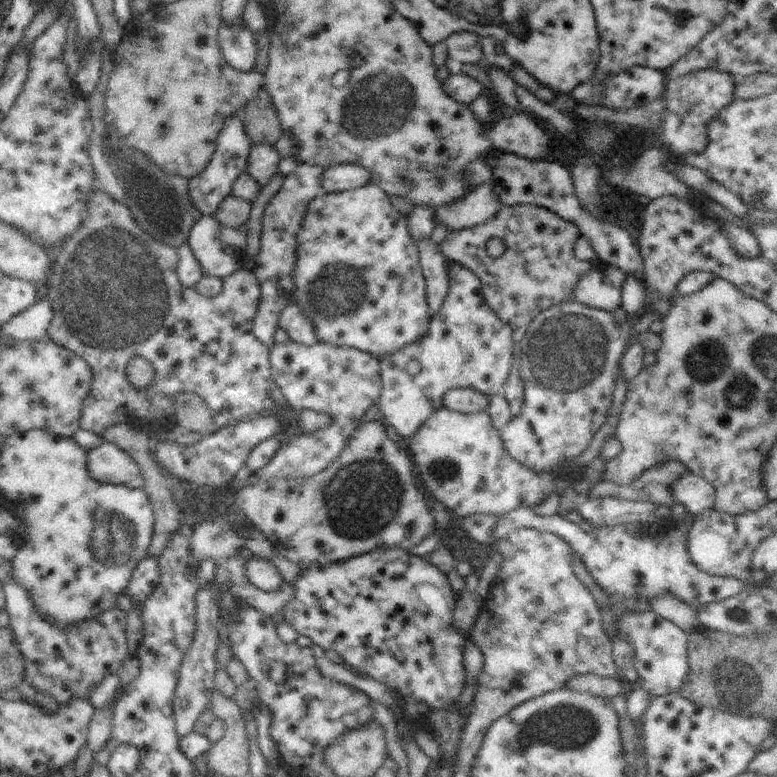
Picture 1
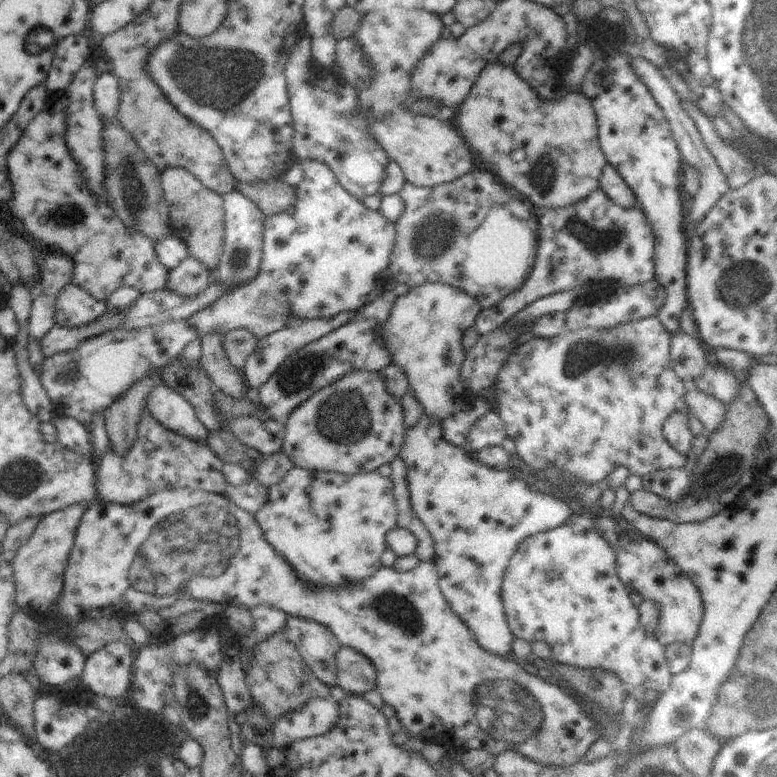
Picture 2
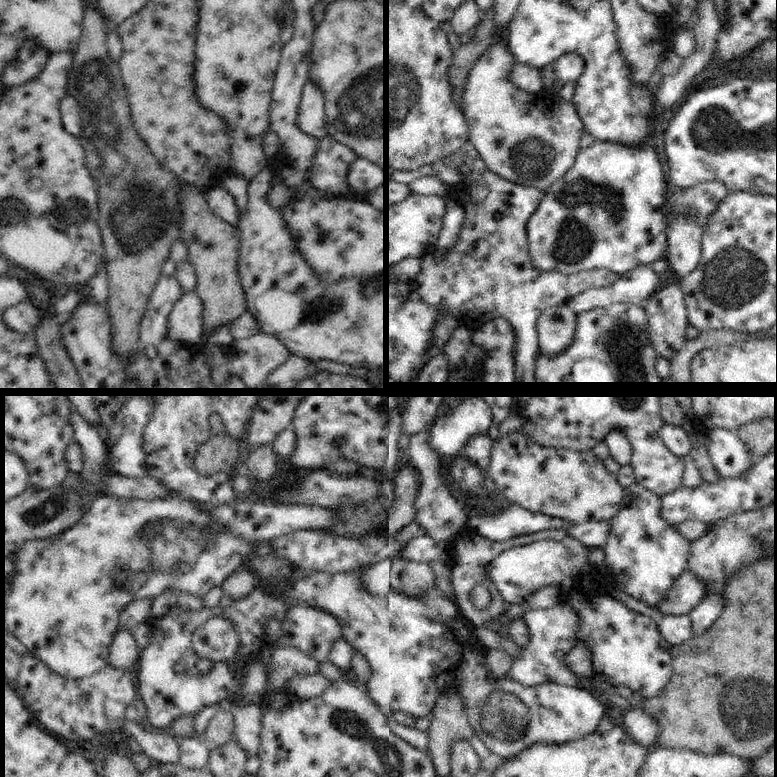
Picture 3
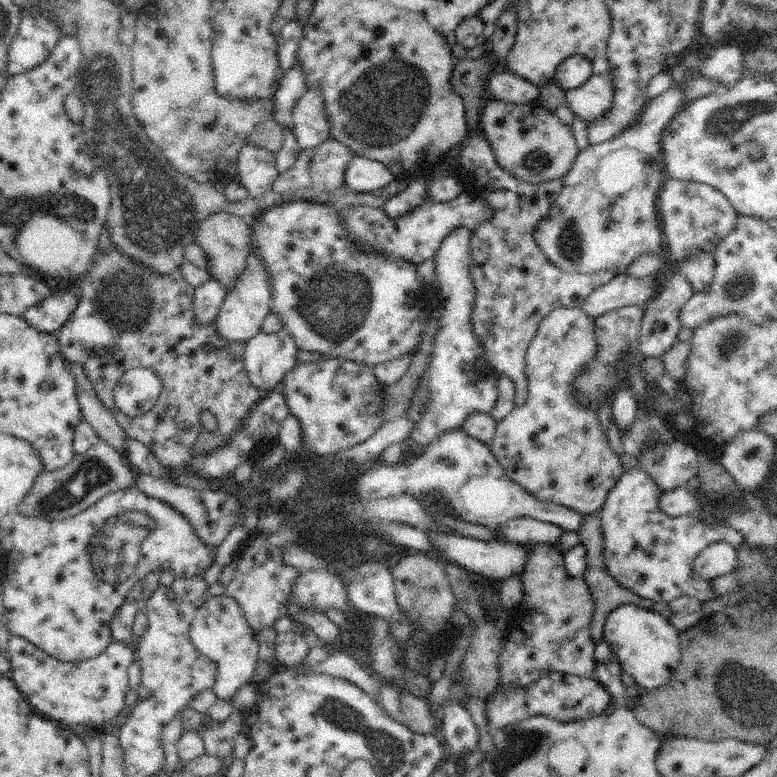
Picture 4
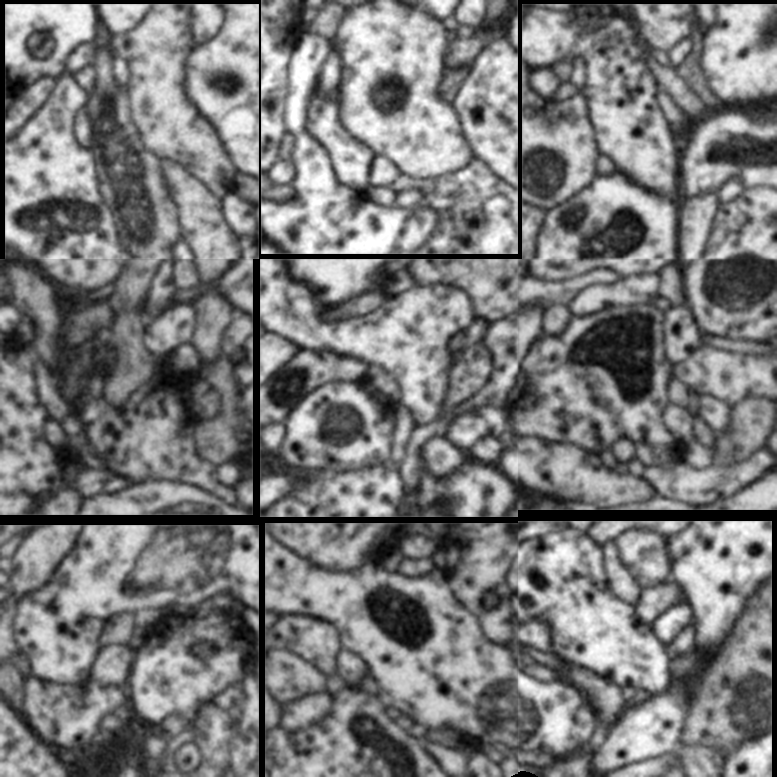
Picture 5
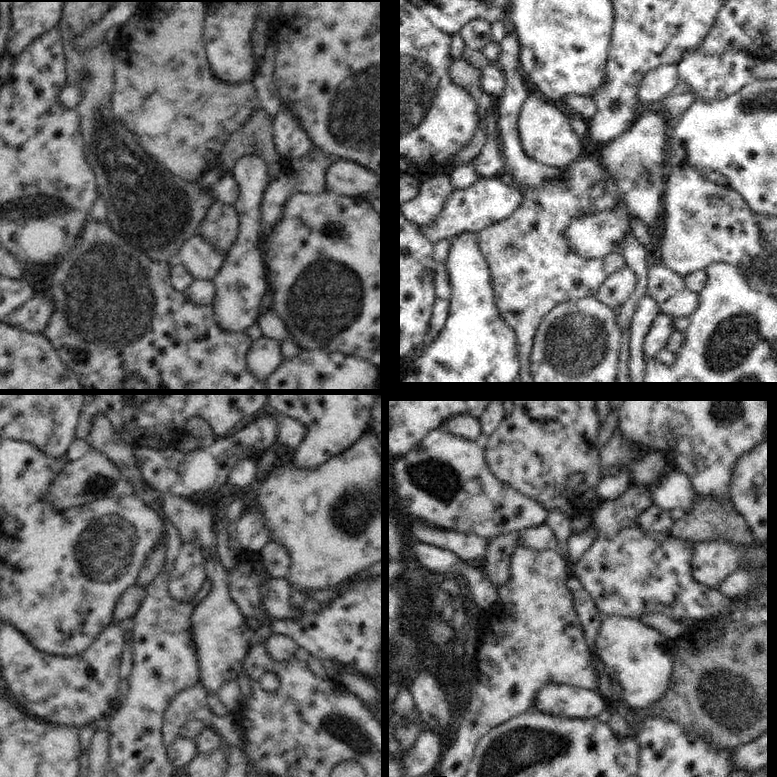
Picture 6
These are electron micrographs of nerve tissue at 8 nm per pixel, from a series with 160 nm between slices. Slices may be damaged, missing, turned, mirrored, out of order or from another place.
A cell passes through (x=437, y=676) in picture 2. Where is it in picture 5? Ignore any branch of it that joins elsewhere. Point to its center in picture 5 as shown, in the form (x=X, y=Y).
(x=427, y=651)

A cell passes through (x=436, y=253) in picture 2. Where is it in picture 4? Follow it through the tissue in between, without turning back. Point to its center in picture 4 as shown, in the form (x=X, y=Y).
(x=517, y=286)

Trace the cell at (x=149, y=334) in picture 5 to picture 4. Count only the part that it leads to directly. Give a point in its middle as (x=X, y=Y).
(x=208, y=301)

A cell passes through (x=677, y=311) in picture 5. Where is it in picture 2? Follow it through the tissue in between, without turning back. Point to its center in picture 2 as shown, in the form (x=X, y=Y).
(x=689, y=359)

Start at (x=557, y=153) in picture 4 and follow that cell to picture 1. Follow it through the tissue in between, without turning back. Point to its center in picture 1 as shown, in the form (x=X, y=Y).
(x=392, y=119)

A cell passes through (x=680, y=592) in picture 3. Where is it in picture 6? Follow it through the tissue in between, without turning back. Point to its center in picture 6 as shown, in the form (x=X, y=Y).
(x=714, y=560)

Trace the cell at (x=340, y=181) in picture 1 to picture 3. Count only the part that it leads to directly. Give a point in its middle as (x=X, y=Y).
(x=365, y=177)

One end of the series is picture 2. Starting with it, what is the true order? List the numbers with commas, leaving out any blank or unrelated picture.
2, 5, 3, 4, 6, 1

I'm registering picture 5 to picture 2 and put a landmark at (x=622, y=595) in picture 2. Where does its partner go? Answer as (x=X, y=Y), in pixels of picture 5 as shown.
(x=617, y=598)

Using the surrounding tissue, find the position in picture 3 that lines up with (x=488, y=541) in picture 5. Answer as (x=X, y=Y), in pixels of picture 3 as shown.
(x=479, y=545)

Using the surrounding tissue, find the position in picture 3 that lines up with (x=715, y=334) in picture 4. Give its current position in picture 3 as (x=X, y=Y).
(x=713, y=327)

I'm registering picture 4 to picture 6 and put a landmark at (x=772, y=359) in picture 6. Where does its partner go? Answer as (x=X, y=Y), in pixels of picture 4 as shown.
(x=761, y=366)

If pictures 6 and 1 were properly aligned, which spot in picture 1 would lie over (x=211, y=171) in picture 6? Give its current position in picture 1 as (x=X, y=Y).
(x=220, y=169)

